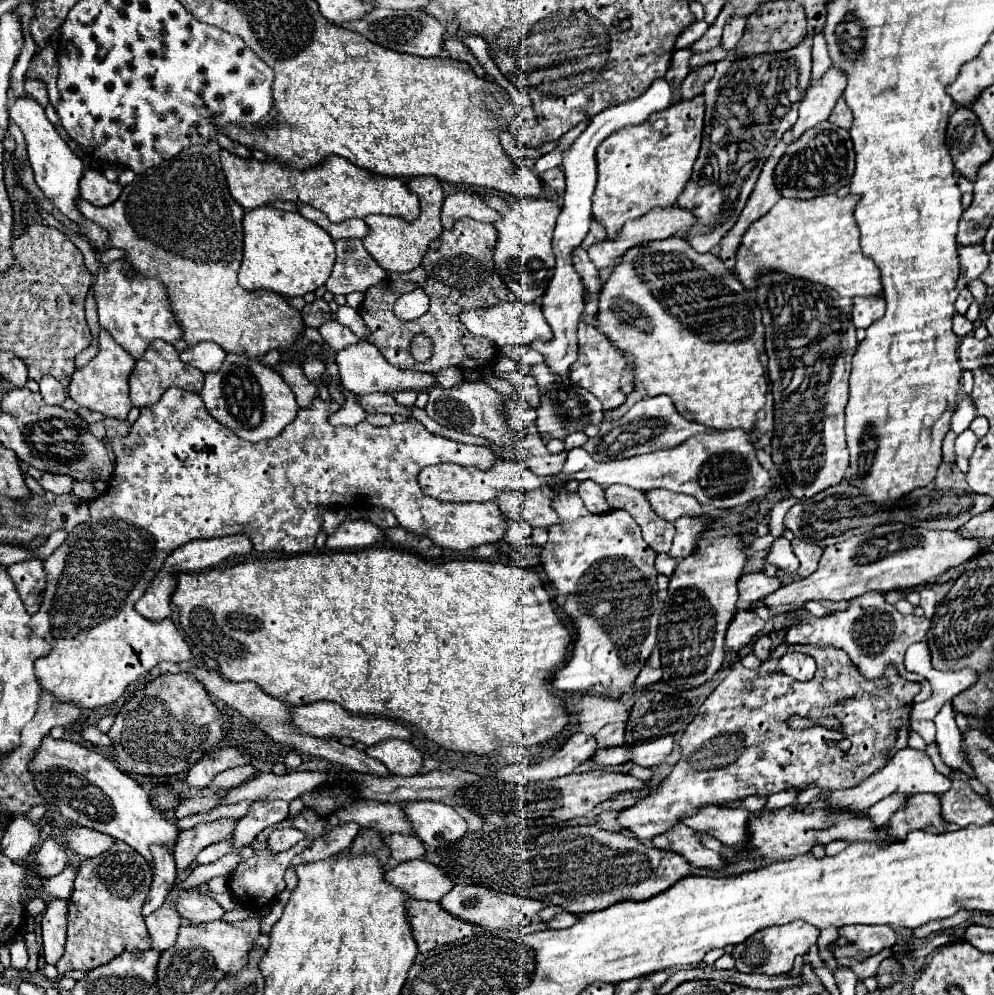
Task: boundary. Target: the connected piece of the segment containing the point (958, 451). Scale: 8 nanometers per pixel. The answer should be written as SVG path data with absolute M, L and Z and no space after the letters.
M965 430L957 434L955 438L955 456L957 458L969 458L973 454L973 448L977 444L977 436L971 430Z

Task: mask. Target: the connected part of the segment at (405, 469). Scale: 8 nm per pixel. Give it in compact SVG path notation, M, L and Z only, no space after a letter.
M173 386L173 388L169 388L169 390L161 396L161 400L159 400L157 404L153 404L153 406L145 406L145 408L141 410L141 416L135 420L135 424L131 426L131 432L129 432L127 436L123 436L121 440L109 440L109 444L111 444L111 448L113 448L113 454L115 454L115 472L113 472L113 476L111 476L111 480L109 480L109 488L107 488L107 492L103 492L99 498L95 498L95 500L89 502L89 510L91 510L89 520L87 520L85 524L79 524L79 526L67 536L67 540L65 540L65 542L63 542L63 544L61 544L61 546L59 546L59 548L47 558L47 560L45 560L47 588L45 588L45 592L43 592L43 604L41 604L39 612L31 616L31 622L29 622L31 630L35 630L37 636L45 638L45 640L53 646L53 650L51 650L45 658L39 658L39 660L35 662L35 674L37 674L37 678L39 678L41 688L47 690L47 692L51 692L51 694L55 694L55 696L57 696L59 700L63 700L63 702L75 702L75 704L81 706L81 708L97 708L97 706L105 706L105 704L115 702L115 700L125 692L125 688L127 688L129 684L133 684L141 674L149 672L153 666L157 666L157 664L163 662L163 660L165 660L165 662L175 662L175 664L181 664L181 662L193 662L195 668L191 668L191 670L187 670L187 672L193 674L193 676L205 686L205 690L207 690L211 696L215 696L217 700L221 700L221 702L227 704L229 708L237 710L237 712L239 712L241 716L245 716L251 724L255 724L257 728L261 728L271 740L281 742L281 744L285 744L285 746L289 746L289 748L293 748L293 750L297 750L297 752L311 754L311 756L317 756L317 758L325 758L325 760L329 760L329 762L337 762L337 764L341 764L341 766L345 766L345 768L349 768L349 770L355 770L355 772L365 772L365 774L375 774L375 776L385 776L385 774L389 774L389 770L387 770L381 762L369 758L365 752L361 752L361 750L357 750L357 748L341 746L335 738L313 738L313 736L309 736L309 734L303 734L299 728L295 728L295 726L291 724L291 704L287 704L287 702L279 700L279 698L273 698L273 696L265 694L265 692L263 692L257 684L253 684L253 682L229 682L229 680L225 680L217 670L209 670L209 668L205 666L205 662L201 660L201 656L197 656L197 654L191 652L189 644L185 642L185 638L181 636L181 632L177 630L177 626L173 624L171 618L165 618L165 620L161 620L161 622L153 622L153 620L141 616L141 614L135 610L135 602L145 594L145 590L149 588L151 580L155 578L155 574L157 574L159 568L163 566L165 558L167 558L175 548L179 548L179 546L183 546L183 544L187 544L187 542L193 542L193 540L219 538L219 536L229 536L229 534L239 534L239 532L243 532L243 534L247 534L247 536L253 536L251 540L253 540L253 548L255 548L257 552L269 552L269 550L283 550L283 552L291 552L291 554L297 554L297 552L311 552L313 546L315 546L313 542L315 542L315 538L317 538L317 532L319 532L319 528L321 528L321 516L323 516L323 512L325 512L327 508L331 508L331 506L335 506L335 504L345 504L345 506L367 504L367 506L381 506L383 510L391 510L391 512L395 514L395 518L399 520L399 524L401 524L407 532L417 534L417 536L427 536L435 546L439 546L439 548L443 548L443 550L465 550L465 548L475 548L475 546L481 546L481 544L491 544L491 542L497 542L497 540L503 538L503 534L505 534L505 516L501 514L501 510L499 510L499 506L497 506L495 502L441 502L441 500L435 500L435 498L423 494L423 490L419 488L419 482L417 482L419 472L421 472L425 466L429 466L429 464L453 462L453 464L463 464L463 466L475 466L475 468L481 468L481 470L489 470L489 468L493 468L493 464L495 464L495 460L497 460L497 456L495 456L489 448L485 448L485 446L467 446L467 444L459 444L459 442L453 442L453 440L447 440L447 438L435 436L435 434L427 432L427 428L425 428L419 420L415 420L415 418L405 420L405 422L393 422L393 424L389 424L389 426L371 426L367 420L363 420L363 422L359 422L359 424L355 424L355 426L331 426L327 418L329 418L333 412L337 412L339 408L341 408L339 402L335 402L335 400L321 400L321 398L317 396L317 398L311 402L311 406L307 406L307 408L299 408L299 410L297 410L297 418L295 418L295 420L293 420L293 422L291 422L291 424L289 424L289 426L287 426L277 438L271 438L271 440L263 440L263 442L255 442L255 444L253 444L253 442L245 442L245 440L241 440L235 432L231 432L229 428L225 428L221 422L213 420L213 418L209 416L209 412L207 412L207 408L205 408L205 404L203 404L203 400L201 400L199 394L193 394L193 392L187 392L187 390L181 390L181 388L175 388L175 386Z

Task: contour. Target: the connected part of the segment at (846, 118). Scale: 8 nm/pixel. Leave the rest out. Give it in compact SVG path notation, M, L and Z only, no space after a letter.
M843 98L837 100L837 104L835 104L835 108L833 108L831 116L829 116L829 122L837 124L837 126L841 126L841 128L845 128L845 130L851 128L851 124L853 124L853 116L851 116L851 110L847 108L847 104L845 104Z

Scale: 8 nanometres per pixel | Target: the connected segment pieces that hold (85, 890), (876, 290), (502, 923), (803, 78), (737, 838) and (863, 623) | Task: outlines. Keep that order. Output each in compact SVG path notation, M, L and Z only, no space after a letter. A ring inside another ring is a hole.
M115 842L109 852L81 862L69 898L65 952L55 964L59 976L69 970L93 970L127 950L145 952L151 948L151 936L141 916L141 904L149 894L151 882L153 872L149 862L137 856L125 842Z
M835 194L817 196L809 200L797 200L797 198L781 198L761 220L755 220L741 238L741 248L737 248L735 256L735 276L737 280L747 288L755 290L757 280L761 278L761 272L785 272L795 278L803 278L815 284L823 284L827 288L833 288L839 296L875 296L881 294L881 276L879 268L861 254L859 248L859 228L853 218L853 210L857 204L857 196L845 196L837 198Z
M457 884L449 894L443 896L443 900L439 902L447 912L451 912L457 918L463 918L467 922L479 924L483 928L495 930L509 930L509 928L517 928L517 926L527 926L531 924L531 920L543 910L543 902L539 900L531 900L531 898L519 898L513 894L505 894L505 892L497 892L493 888L485 888L485 886L473 886L473 884Z
M801 42L797 48L775 52L775 54L739 54L729 52L727 58L719 60L715 70L715 76L705 82L705 136L701 142L699 156L693 166L691 180L687 182L685 190L681 192L677 204L681 208L691 210L697 216L697 226L687 232L689 242L697 252L711 252L715 244L731 230L735 220L739 218L755 182L761 172L763 162L769 158L769 152L773 152L775 144L781 140L781 136L795 124L797 120L797 108L799 102L805 98L805 90L809 86L811 78L811 50L807 42ZM787 92L797 92L799 98L791 100Z
M701 806L699 812L683 822L697 830L705 830L715 836L727 848L745 848L745 840L749 840L747 820L751 812L745 808L731 806Z
M869 592L865 596L857 596L849 600L849 606L845 610L837 610L821 618L805 616L805 620L799 620L797 624L785 628L785 642L787 644L823 644L823 646L831 644L835 648L841 648L849 654L849 658L865 678L879 678L885 666L893 664L903 678L919 680L919 684L923 686L921 688L921 702L923 702L931 698L931 684L923 676L915 672L907 672L903 664L903 656L913 642L919 642L925 638L927 628L929 628L927 618L903 616L893 604L885 602L885 596L881 592Z

